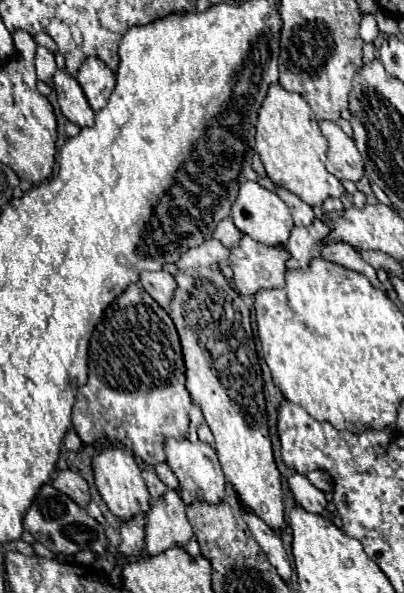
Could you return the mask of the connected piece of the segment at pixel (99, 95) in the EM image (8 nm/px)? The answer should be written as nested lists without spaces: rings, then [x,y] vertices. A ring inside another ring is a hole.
[[[87,59],[81,65],[75,79],[81,85],[85,97],[95,113],[107,105],[107,99],[115,87],[115,75],[103,61]]]

